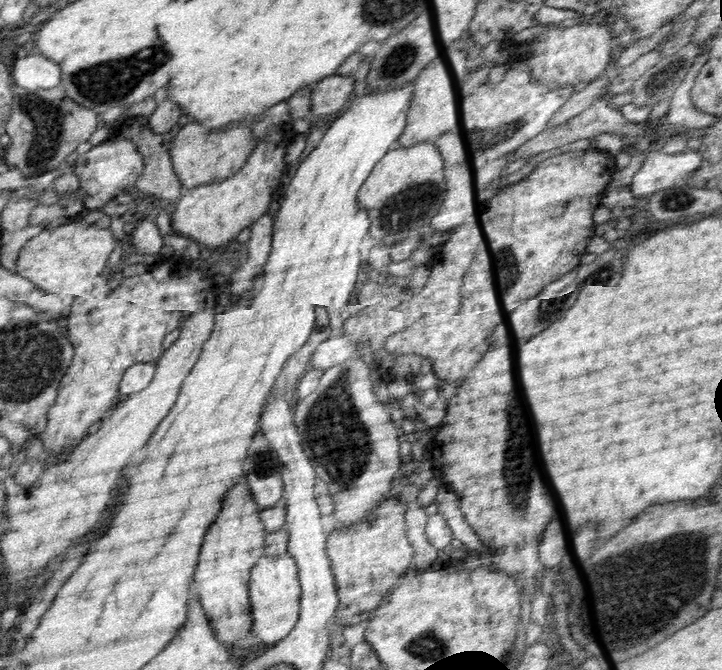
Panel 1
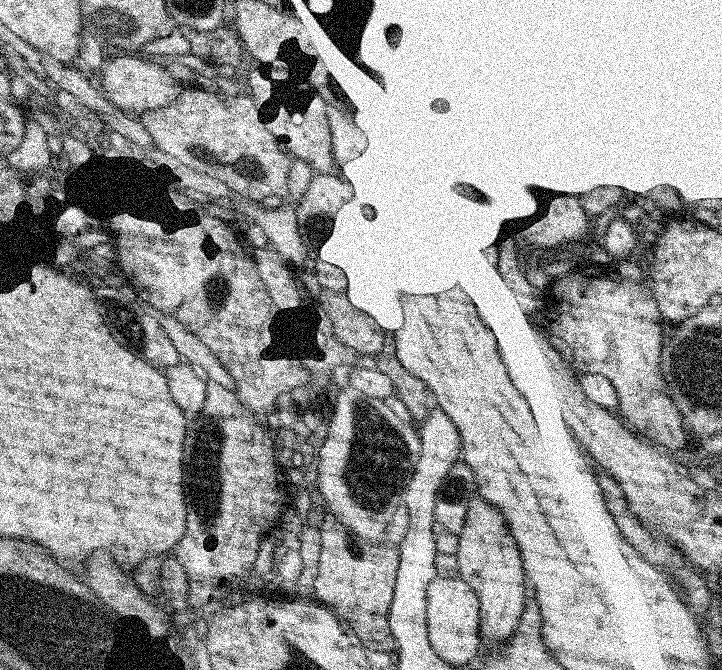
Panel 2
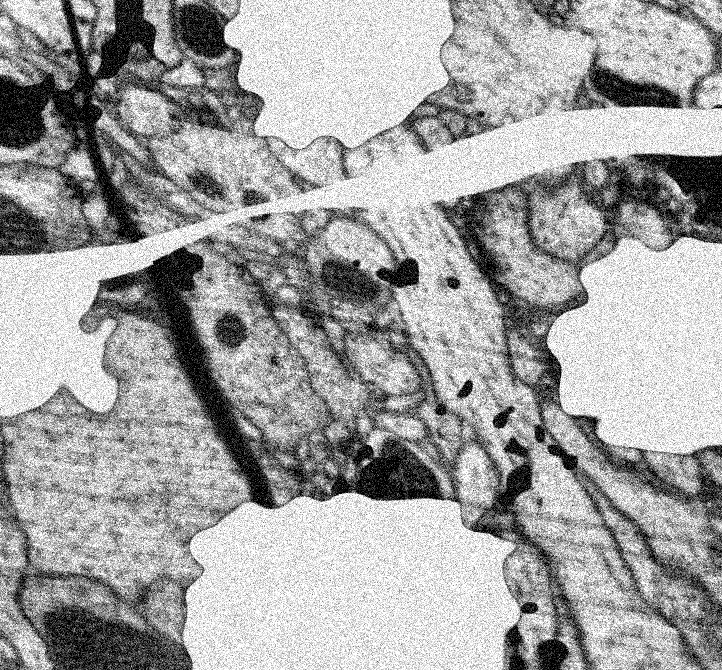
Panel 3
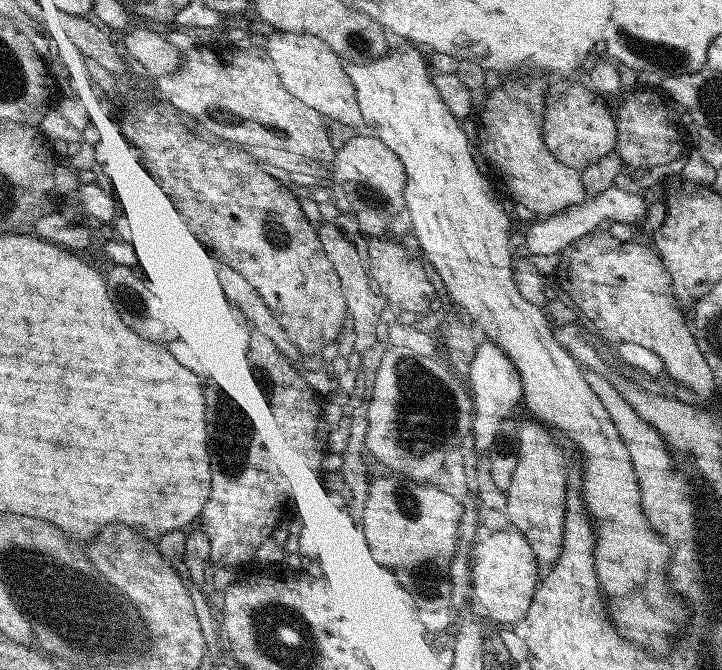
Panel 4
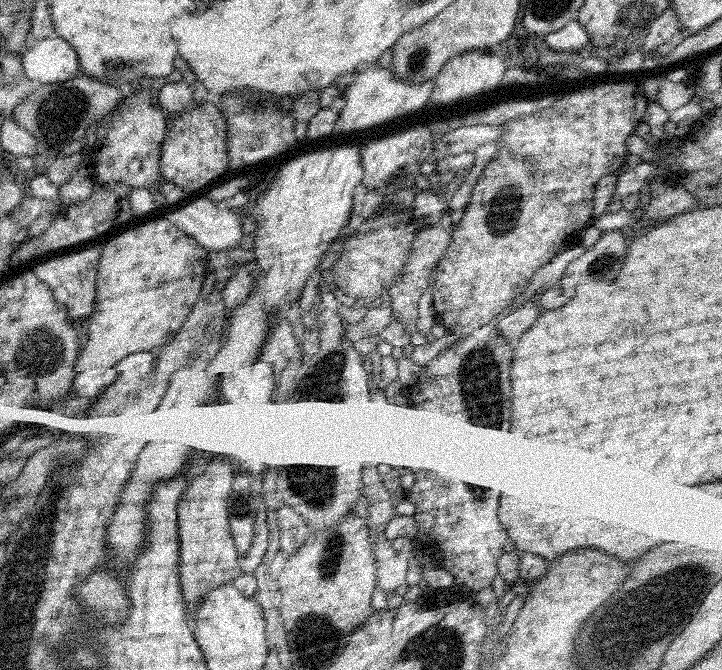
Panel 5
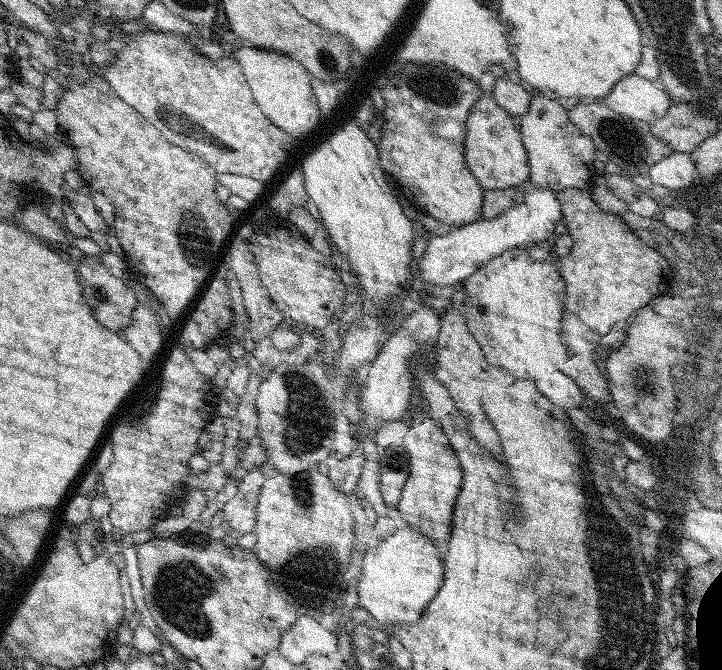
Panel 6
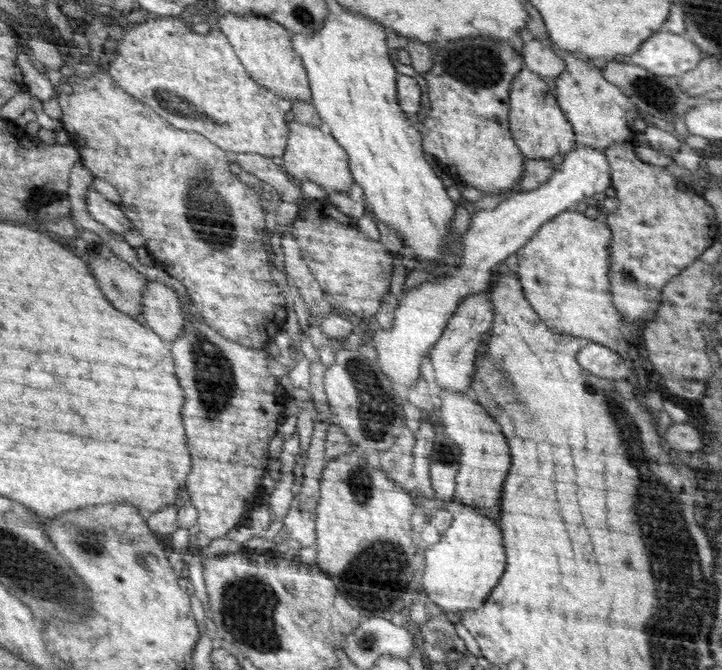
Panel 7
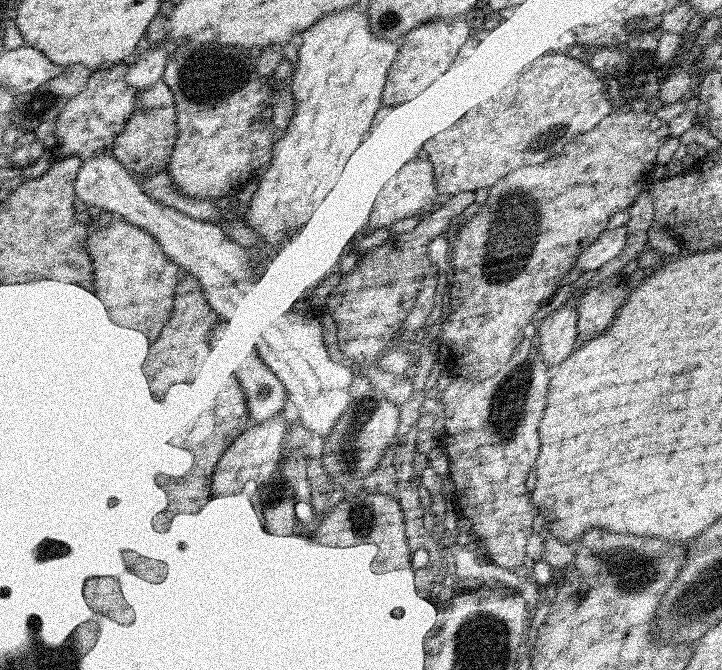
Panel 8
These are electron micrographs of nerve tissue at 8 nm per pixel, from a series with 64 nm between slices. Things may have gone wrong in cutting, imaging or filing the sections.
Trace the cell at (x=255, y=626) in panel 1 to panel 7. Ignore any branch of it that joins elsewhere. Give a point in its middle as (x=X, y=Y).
(x=460, y=573)

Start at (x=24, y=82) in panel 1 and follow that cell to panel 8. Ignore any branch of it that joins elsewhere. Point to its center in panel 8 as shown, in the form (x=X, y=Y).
(x=20, y=71)

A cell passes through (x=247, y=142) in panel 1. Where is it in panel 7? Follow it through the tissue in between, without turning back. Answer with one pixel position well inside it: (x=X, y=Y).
(x=541, y=130)

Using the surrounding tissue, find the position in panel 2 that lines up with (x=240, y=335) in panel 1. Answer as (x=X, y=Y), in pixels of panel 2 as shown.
(x=469, y=363)

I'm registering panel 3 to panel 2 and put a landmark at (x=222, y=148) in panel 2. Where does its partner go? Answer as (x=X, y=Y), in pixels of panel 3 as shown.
(x=230, y=186)

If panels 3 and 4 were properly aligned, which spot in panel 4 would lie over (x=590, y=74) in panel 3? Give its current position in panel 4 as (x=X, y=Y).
(x=610, y=31)

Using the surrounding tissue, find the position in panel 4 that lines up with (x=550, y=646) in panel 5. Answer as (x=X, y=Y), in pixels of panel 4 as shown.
(x=155, y=623)

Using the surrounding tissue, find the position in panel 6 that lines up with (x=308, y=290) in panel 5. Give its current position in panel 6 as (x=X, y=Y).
(x=362, y=320)

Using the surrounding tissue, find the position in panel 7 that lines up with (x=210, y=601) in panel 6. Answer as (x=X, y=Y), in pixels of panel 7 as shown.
(x=280, y=616)

